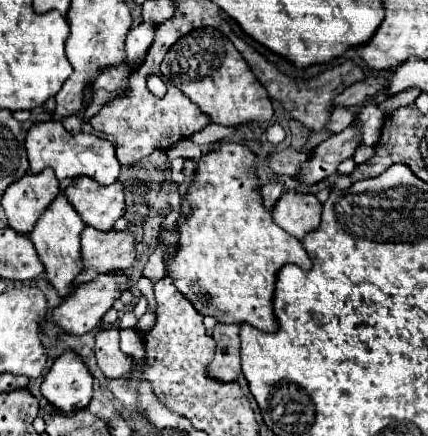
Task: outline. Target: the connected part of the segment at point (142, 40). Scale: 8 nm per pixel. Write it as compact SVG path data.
M142 22L128 32L128 38L126 38L126 54L128 54L126 64L128 66L132 66L134 60L150 48L150 44L154 40L154 30L156 30L156 24Z

